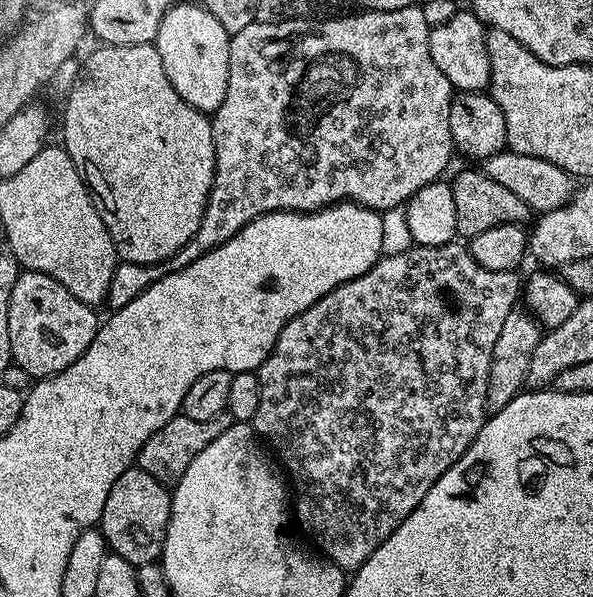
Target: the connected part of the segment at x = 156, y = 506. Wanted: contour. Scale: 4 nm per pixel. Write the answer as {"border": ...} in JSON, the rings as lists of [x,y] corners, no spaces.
{"border":[[[140,468],[123,472],[123,476],[119,476],[115,484],[111,484],[111,492],[107,492],[107,504],[103,504],[99,523],[108,549],[135,568],[148,562],[157,562],[163,552],[172,503],[170,487],[155,480],[155,476]]]}

